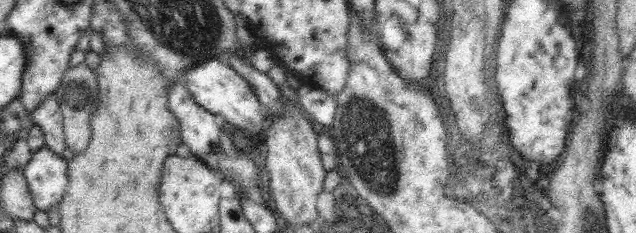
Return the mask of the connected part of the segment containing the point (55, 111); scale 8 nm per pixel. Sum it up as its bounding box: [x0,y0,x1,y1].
[30,92,67,155]

